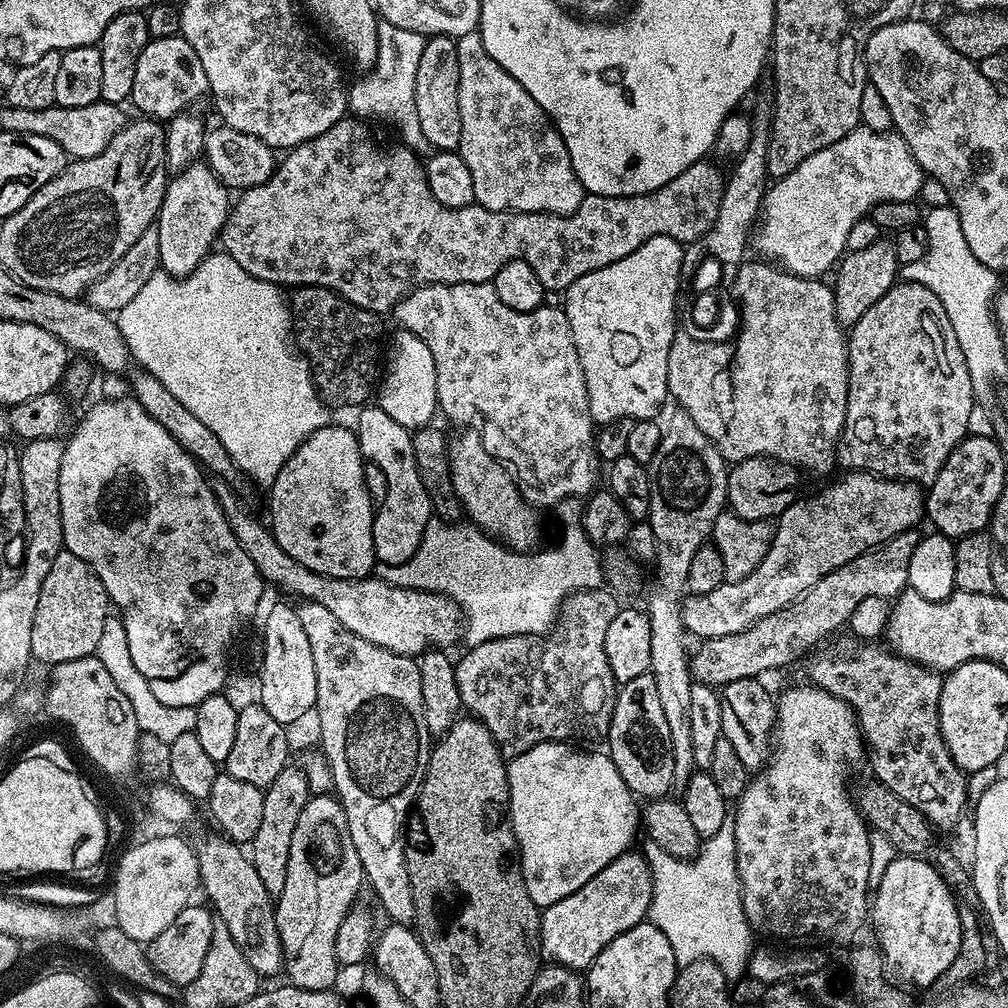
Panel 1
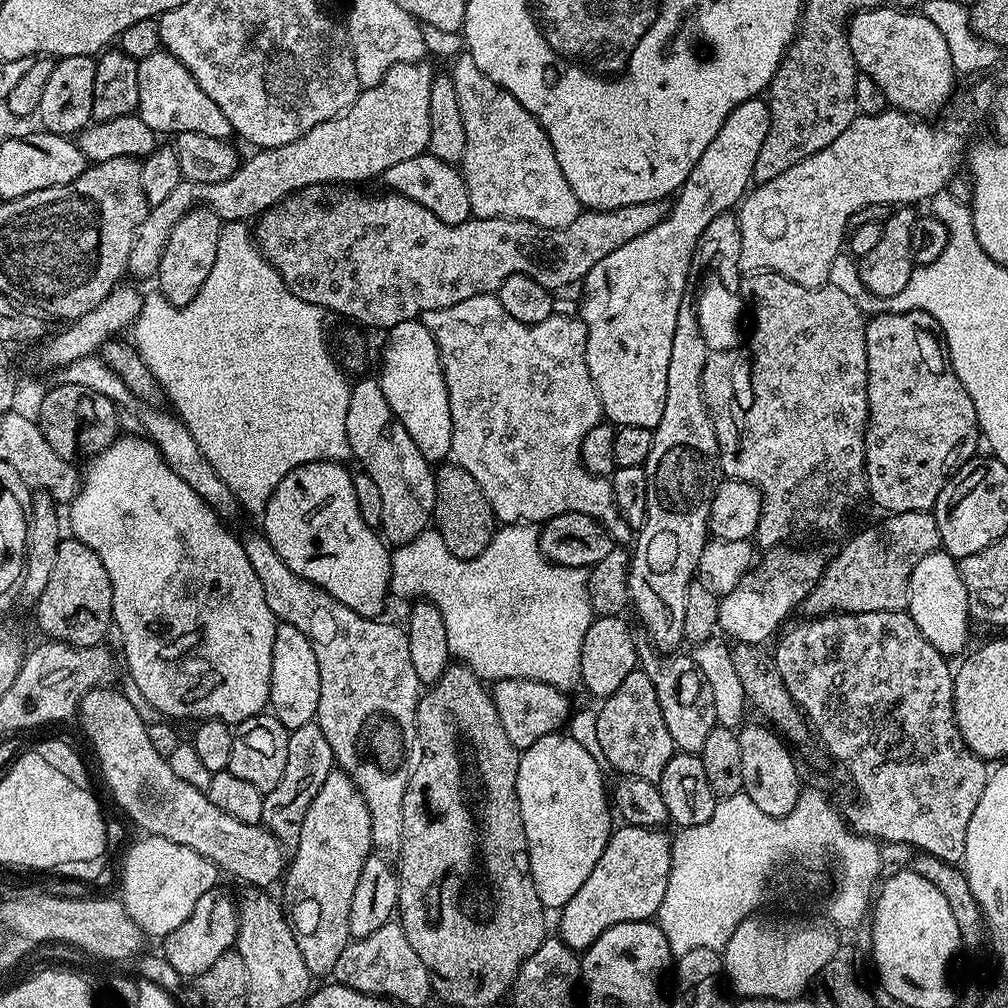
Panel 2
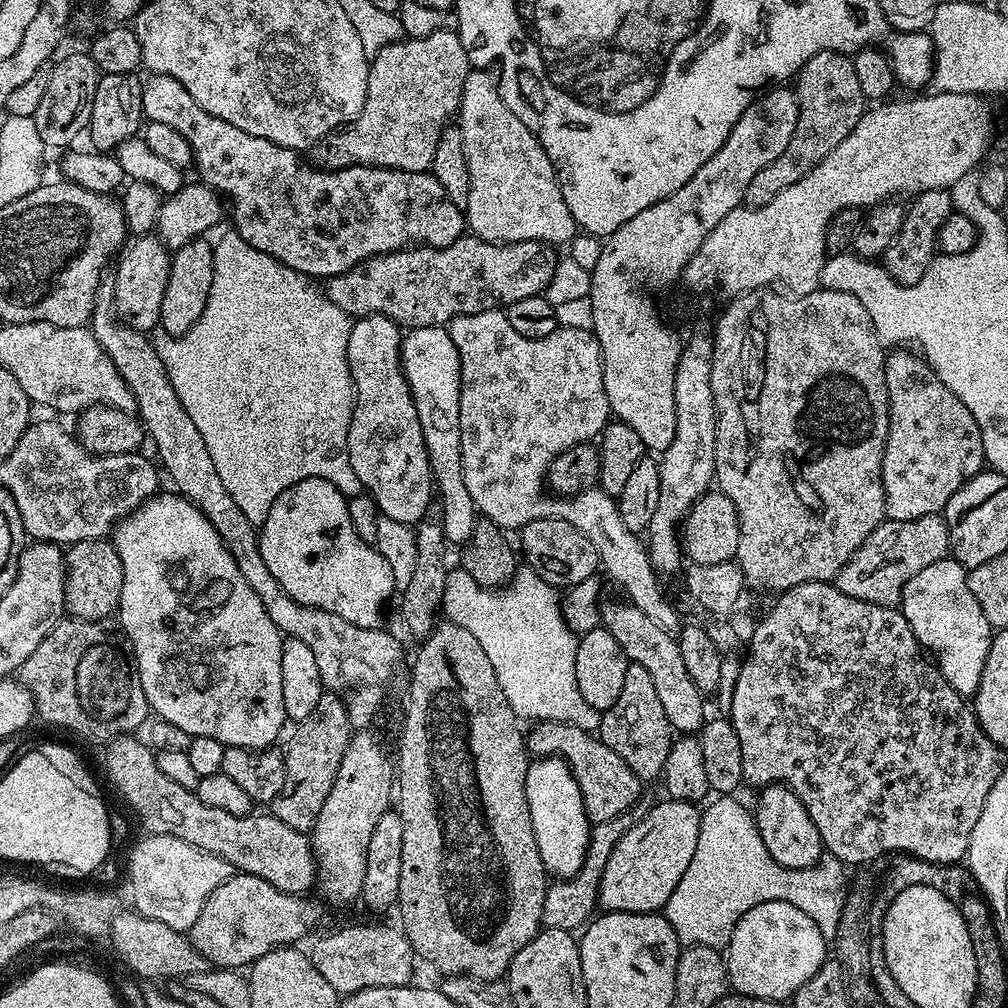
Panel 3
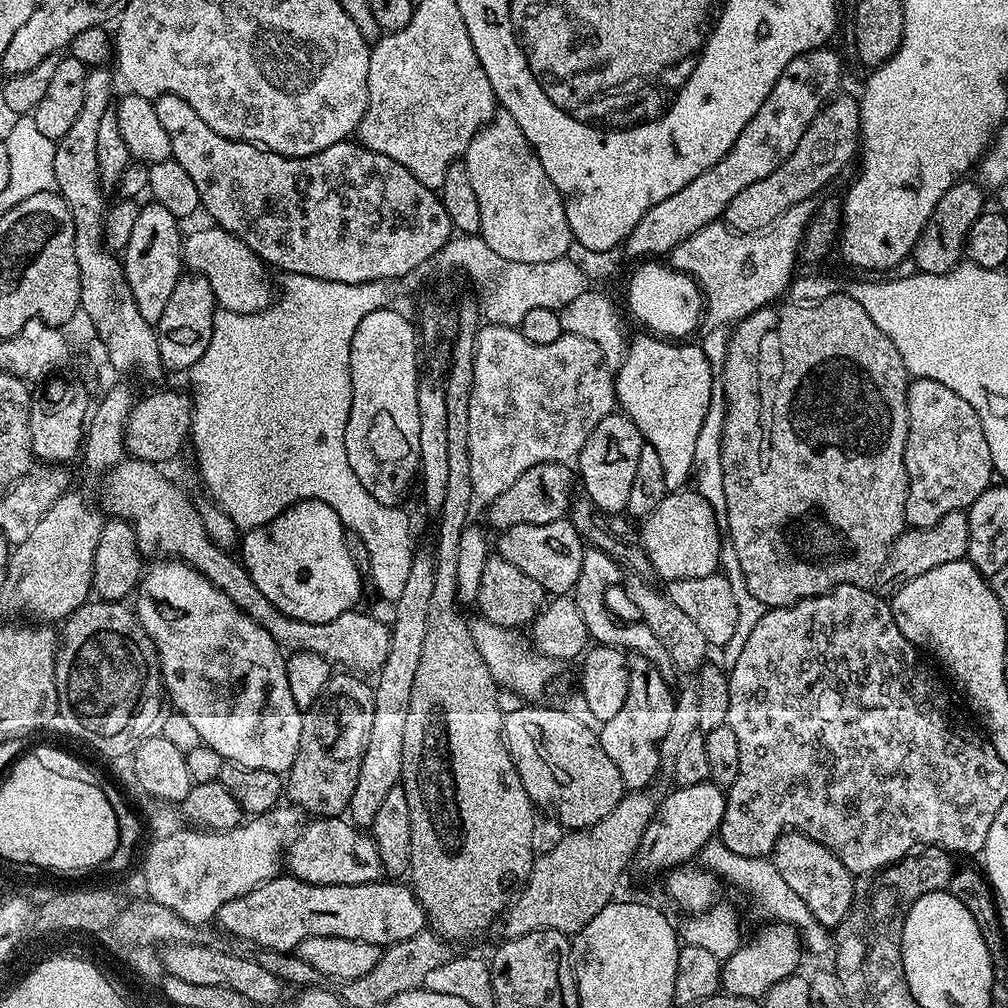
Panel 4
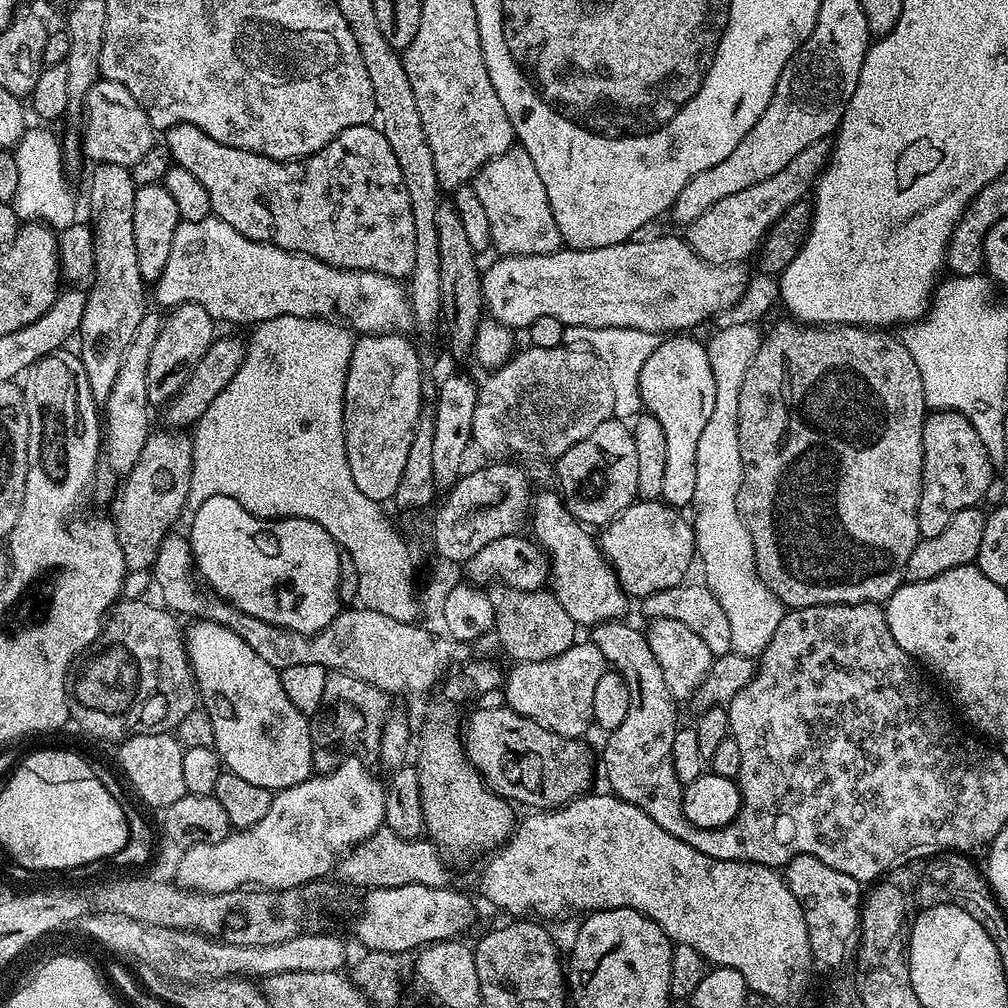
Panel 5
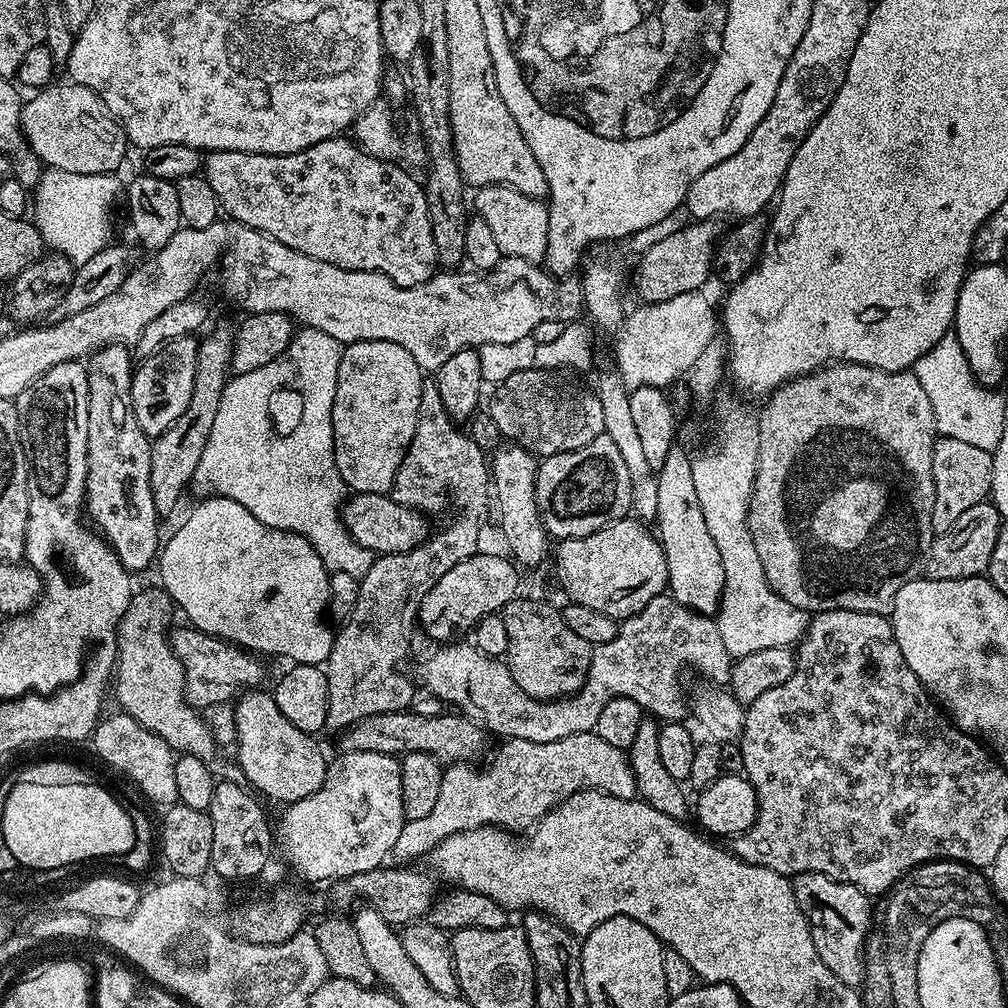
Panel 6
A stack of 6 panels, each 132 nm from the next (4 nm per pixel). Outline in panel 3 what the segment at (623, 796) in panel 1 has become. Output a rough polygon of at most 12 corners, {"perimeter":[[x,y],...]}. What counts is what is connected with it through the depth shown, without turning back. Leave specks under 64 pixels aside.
{"perimeter":[[559,756],[526,774],[530,822],[544,869],[576,875],[590,821]]}

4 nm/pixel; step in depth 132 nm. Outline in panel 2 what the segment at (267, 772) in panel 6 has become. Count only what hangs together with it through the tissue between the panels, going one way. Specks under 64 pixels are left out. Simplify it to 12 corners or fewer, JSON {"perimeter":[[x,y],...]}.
{"perimeter":[[143,435],[82,468],[127,675],[164,718],[269,707],[243,543]]}

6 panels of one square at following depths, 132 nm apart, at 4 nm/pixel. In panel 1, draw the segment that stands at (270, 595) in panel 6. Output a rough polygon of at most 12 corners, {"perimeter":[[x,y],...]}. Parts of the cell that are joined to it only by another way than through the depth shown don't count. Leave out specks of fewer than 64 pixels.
{"perimeter":[[336,422],[266,492],[278,546],[318,574],[377,567],[360,443]]}

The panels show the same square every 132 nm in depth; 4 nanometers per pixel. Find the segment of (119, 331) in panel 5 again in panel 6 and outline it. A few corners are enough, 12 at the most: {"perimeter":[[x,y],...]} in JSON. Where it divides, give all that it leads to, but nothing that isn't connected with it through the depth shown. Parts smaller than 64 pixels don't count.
{"perimeter":[[134,356],[87,357],[83,511],[137,574],[162,547]]}

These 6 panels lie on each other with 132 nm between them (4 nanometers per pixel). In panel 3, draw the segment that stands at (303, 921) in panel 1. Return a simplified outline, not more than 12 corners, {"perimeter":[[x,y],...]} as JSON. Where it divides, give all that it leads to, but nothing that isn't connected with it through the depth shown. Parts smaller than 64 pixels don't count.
{"perimeter":[[353,735],[310,833],[315,887],[357,899],[394,760]]}

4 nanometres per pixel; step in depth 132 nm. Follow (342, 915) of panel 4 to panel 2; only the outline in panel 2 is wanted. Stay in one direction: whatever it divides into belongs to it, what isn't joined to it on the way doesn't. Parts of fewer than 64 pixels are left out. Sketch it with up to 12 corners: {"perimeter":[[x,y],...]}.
{"perimeter":[[206,890],[190,918],[163,937],[182,977],[233,951],[237,901]]}

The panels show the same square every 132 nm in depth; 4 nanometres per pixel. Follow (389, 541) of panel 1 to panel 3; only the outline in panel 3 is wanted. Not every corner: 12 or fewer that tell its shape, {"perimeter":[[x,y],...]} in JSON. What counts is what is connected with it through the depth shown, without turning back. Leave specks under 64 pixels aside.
{"perimeter":[[353,323],[350,466],[385,520],[434,485],[400,365],[401,325]]}

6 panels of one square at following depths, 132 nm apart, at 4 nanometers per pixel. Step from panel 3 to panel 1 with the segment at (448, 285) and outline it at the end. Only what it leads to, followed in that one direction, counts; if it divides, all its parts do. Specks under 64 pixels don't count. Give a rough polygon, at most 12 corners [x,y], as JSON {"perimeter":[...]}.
{"perimeter":[[339,120],[243,189],[242,270],[391,313],[521,260],[560,294],[642,242],[699,242],[702,159],[569,216],[434,198]]}

